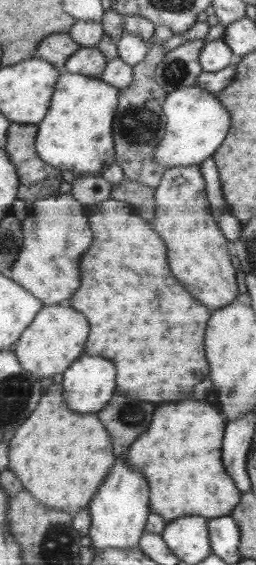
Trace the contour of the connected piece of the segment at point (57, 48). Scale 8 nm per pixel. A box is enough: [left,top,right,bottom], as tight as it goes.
[35,32,81,73]

